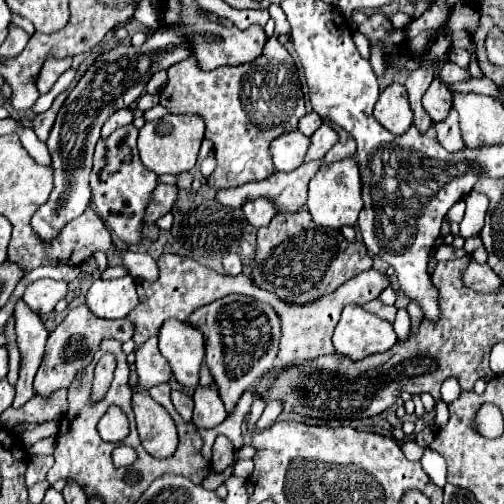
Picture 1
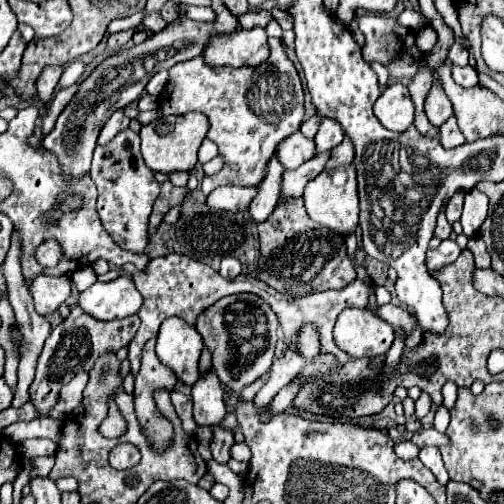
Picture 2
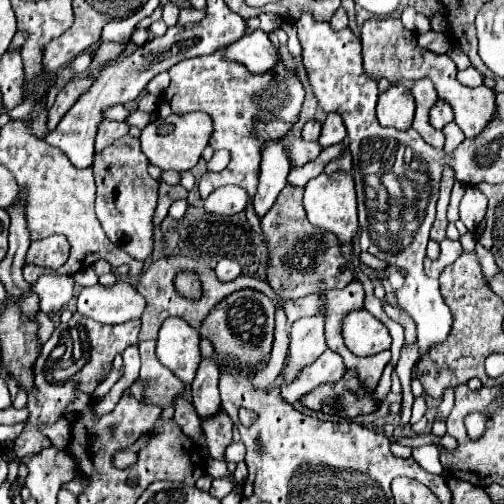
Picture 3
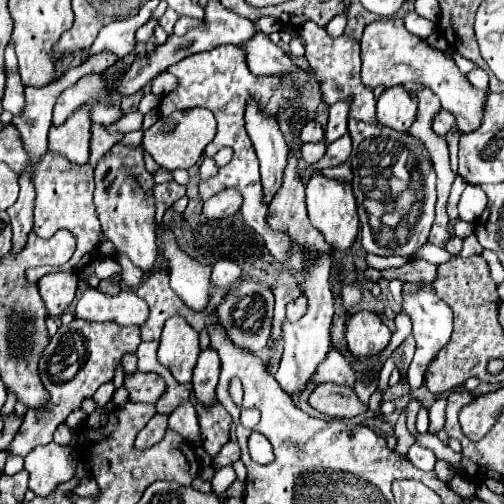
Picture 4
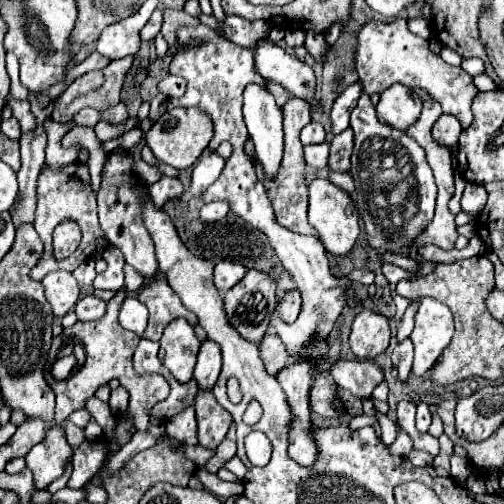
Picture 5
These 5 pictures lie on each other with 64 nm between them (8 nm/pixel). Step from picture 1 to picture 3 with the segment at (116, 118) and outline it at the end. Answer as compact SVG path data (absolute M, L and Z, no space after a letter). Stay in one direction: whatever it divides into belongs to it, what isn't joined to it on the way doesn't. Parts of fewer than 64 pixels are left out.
M102 122L100 128L98 128L98 134L96 134L96 154L102 152L106 146L112 146L114 140L122 138L128 134L128 128L126 128L126 122Z

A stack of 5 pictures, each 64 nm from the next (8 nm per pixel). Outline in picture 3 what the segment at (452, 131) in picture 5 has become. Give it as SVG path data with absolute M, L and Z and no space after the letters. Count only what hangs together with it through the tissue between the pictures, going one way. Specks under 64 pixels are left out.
M438 100L436 106L430 110L430 124L432 124L436 130L442 130L442 128L444 128L446 124L450 124L452 120L454 120L452 108L450 108L446 102Z

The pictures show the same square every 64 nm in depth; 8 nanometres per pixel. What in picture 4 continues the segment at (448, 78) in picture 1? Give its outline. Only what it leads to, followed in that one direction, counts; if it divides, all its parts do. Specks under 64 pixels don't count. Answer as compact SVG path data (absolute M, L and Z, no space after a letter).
M482 68L472 70L472 72L466 74L466 76L468 76L468 80L470 80L476 88L480 88L480 90L488 90L488 74L486 74Z

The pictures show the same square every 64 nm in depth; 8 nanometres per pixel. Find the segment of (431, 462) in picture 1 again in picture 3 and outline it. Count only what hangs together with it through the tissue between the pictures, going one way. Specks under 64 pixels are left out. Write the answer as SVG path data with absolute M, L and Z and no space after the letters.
M418 446L412 448L412 458L428 472L432 474L442 474L442 464L438 460L438 448L436 446Z

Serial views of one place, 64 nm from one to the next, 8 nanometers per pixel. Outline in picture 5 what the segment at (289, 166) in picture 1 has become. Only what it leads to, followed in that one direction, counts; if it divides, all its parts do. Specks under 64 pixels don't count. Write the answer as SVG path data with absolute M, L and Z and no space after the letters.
M324 142L324 144L316 144L316 146L306 146L304 148L304 158L306 158L306 164L314 170L324 170L328 168L328 152L330 152L330 146Z

